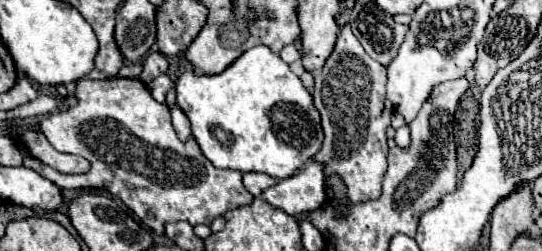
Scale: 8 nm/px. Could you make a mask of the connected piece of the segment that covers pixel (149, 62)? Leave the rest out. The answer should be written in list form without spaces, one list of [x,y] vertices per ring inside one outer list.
[[[151,52],[151,54],[143,60],[143,72],[141,72],[139,80],[141,80],[143,84],[149,84],[153,78],[165,74],[165,72],[167,72],[167,66],[169,66],[169,64],[167,64],[167,58],[165,58],[163,54]]]

